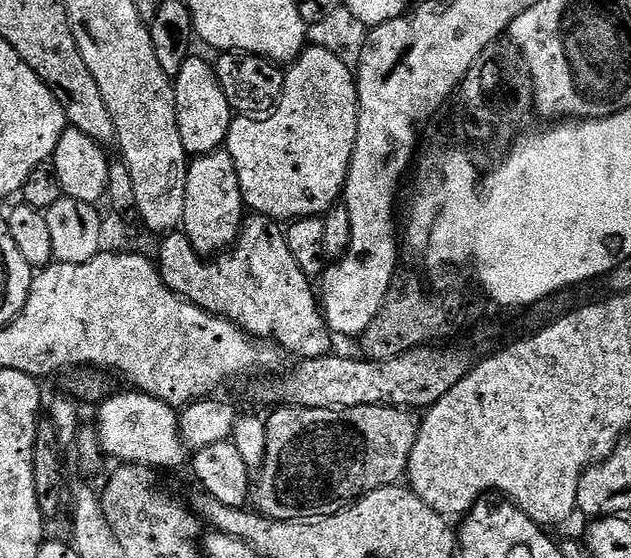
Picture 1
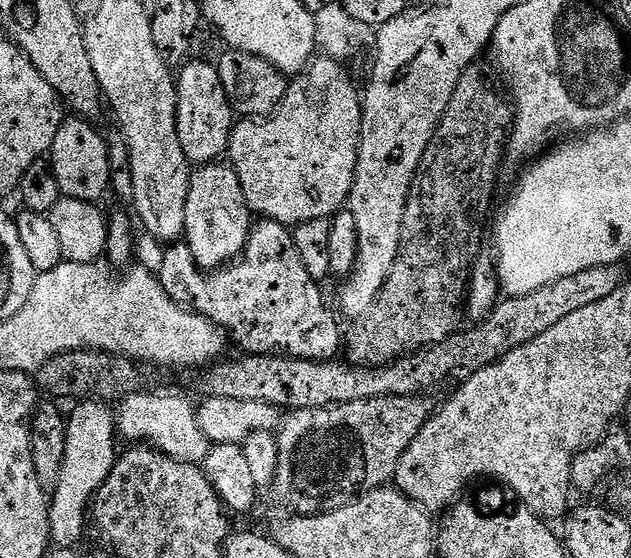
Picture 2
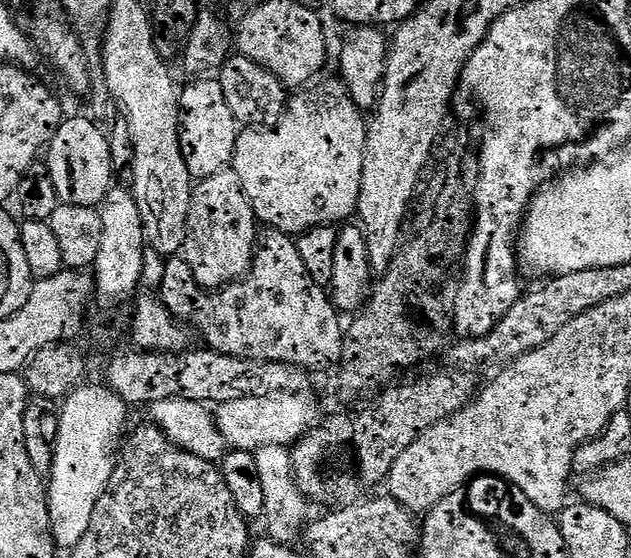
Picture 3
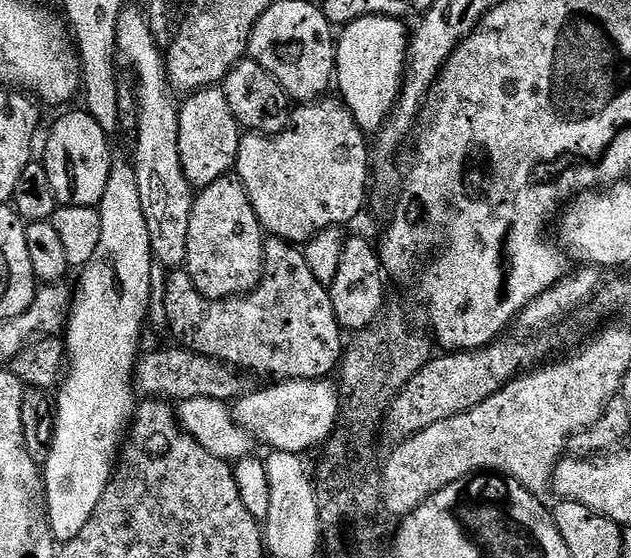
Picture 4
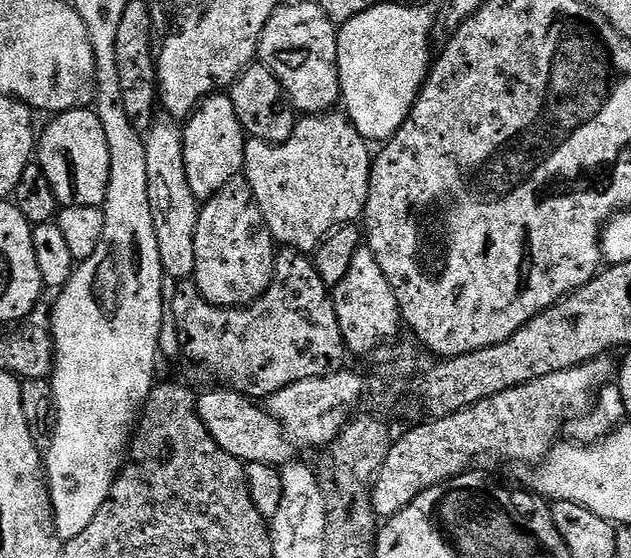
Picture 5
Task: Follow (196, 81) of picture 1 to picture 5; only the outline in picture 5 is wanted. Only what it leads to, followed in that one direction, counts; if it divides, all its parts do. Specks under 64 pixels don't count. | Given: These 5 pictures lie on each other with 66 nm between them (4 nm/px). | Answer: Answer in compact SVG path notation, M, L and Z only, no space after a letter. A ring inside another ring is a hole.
M217 94L203 100L182 128L186 182L197 201L209 200L226 182L237 179L244 170L246 133L234 114L231 95Z

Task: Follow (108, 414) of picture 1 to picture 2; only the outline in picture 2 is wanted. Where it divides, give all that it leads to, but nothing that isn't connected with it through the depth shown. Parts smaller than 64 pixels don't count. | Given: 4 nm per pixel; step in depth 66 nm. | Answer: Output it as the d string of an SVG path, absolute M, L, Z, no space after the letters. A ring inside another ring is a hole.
M137 394L128 397L119 405L116 426L121 437L124 436L136 446L151 446L171 460L182 464L203 465L210 451L210 443L199 428L197 405L183 400L180 396L144 396Z

